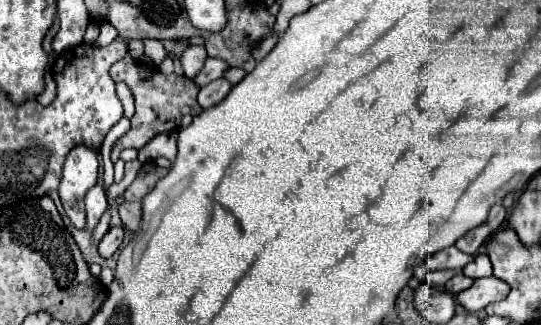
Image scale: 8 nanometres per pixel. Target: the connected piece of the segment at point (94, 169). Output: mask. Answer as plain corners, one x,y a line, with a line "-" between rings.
76,145
66,157
64,173
58,187
60,201
76,229
86,227
84,197
86,197
86,191
96,185
96,173
98,173
96,149
86,145

